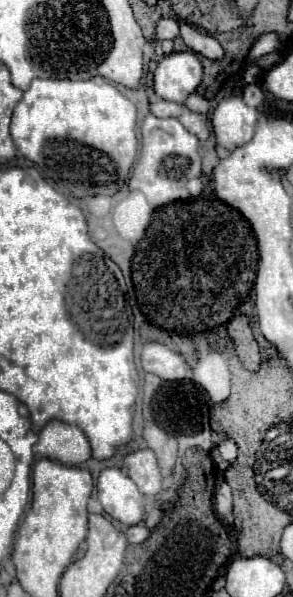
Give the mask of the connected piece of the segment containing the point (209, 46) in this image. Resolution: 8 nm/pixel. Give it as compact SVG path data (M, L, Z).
M179 22L179 28L181 28L181 38L187 44L187 48L191 48L197 54L207 56L209 60L221 60L223 58L223 48L213 36L203 34L185 22Z

